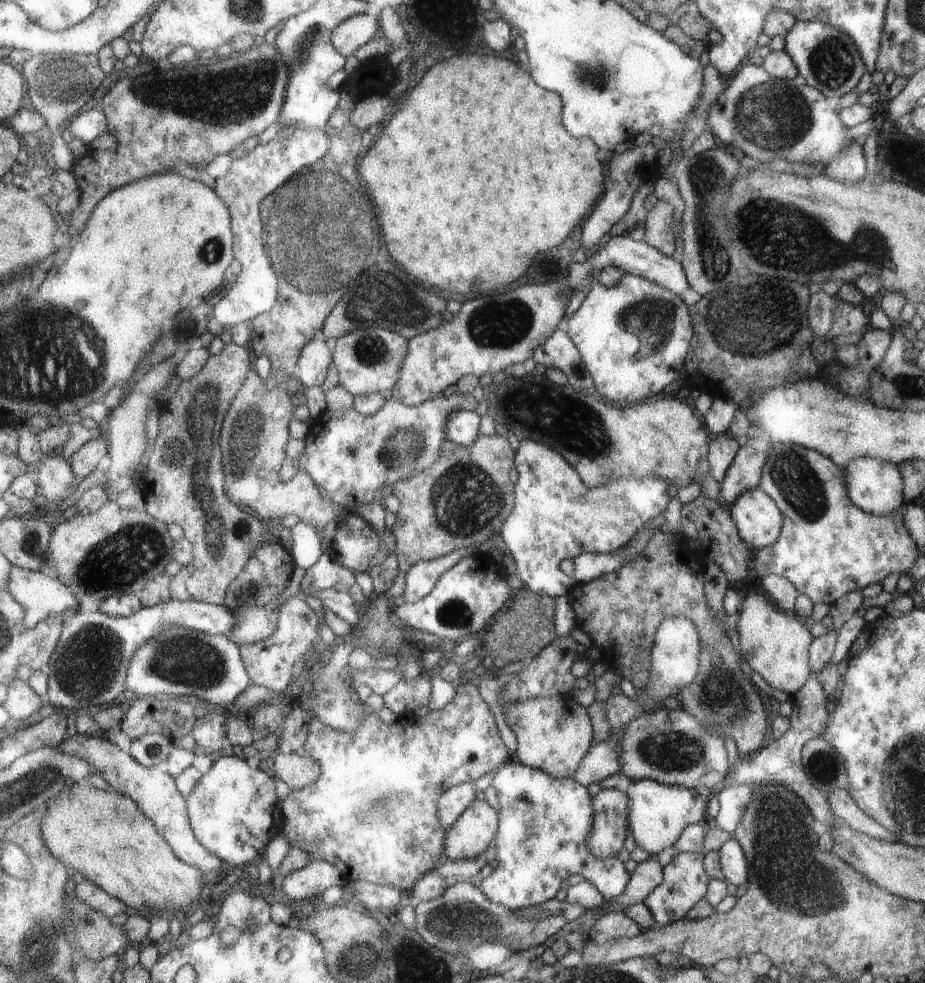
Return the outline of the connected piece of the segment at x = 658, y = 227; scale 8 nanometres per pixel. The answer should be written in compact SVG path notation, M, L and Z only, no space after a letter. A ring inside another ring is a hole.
M658 200L648 211L643 226L643 242L657 252L670 257L675 250L673 209L664 201Z

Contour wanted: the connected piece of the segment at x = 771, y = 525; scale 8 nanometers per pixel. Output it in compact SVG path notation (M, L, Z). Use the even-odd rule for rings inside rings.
M759 487L745 490L728 509L741 542L752 552L773 544L781 532L781 513Z

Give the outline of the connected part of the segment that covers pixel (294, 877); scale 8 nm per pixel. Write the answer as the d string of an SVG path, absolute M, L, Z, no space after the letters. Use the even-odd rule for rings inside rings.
M313 860L306 867L280 877L277 884L280 884L286 896L291 900L311 900L318 896L320 892L325 892L332 886L344 886L347 878L343 873L330 862Z

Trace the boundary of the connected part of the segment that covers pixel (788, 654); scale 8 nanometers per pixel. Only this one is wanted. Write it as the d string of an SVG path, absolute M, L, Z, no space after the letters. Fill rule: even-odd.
M756 592L744 596L735 618L741 658L763 678L767 686L793 696L810 673L808 648L812 638L809 631L792 613L778 610L764 595Z

